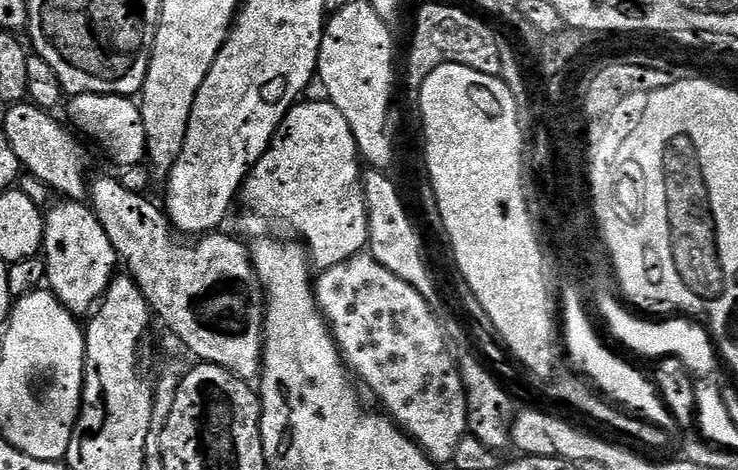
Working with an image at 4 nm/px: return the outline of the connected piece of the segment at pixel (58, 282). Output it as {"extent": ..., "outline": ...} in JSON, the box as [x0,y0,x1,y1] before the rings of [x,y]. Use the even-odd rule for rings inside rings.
{"extent":[42,203,118,318],"outline":[[[60,203],[47,209],[44,218],[42,259],[46,273],[46,284],[50,291],[59,298],[61,306],[67,308],[73,316],[80,318],[83,317],[83,312],[89,311],[88,313],[91,313],[103,300],[108,287],[111,286],[117,275],[118,257],[114,246],[110,246],[110,238],[106,238],[106,230],[102,230],[102,222],[98,222],[98,218],[87,203]]]}

